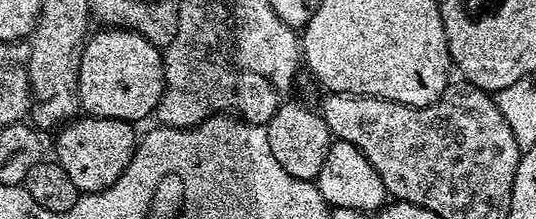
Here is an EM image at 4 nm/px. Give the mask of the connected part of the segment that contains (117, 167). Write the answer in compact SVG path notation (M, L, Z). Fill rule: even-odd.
M83 114L58 129L54 155L65 166L65 174L69 174L79 193L103 192L125 174L137 143L137 132L135 136L131 128L134 127L125 120Z

